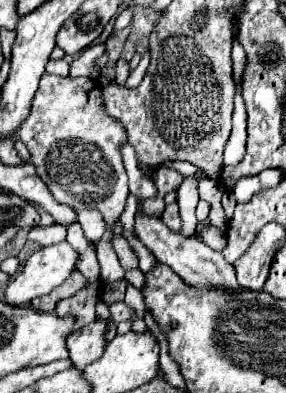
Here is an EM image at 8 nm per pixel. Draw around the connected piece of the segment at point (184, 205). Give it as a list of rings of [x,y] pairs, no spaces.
[[[202,171],[196,175],[190,175],[184,179],[184,183],[178,189],[178,207],[180,207],[180,217],[184,221],[182,225],[182,233],[184,235],[192,235],[194,227],[198,223],[194,209],[198,203],[198,177],[206,177]]]

